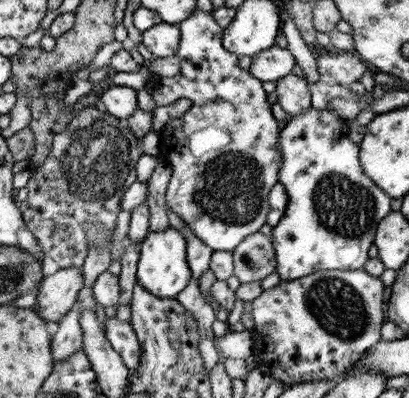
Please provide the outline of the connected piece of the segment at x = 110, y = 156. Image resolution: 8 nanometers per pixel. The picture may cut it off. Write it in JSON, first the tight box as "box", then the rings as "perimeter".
{"box":[20,103,144,269],"perimeter":[[[84,103],[78,105],[78,108],[73,113],[73,118],[70,119],[70,122],[66,124],[66,128],[62,132],[58,132],[57,135],[52,135],[53,146],[50,147],[49,155],[43,160],[42,164],[39,164],[38,168],[32,169],[32,175],[27,184],[27,198],[20,203],[21,205],[21,214],[24,216],[26,228],[35,236],[39,247],[42,249],[42,252],[46,256],[50,256],[60,269],[70,269],[73,267],[81,268],[84,264],[84,259],[88,254],[88,241],[85,237],[85,228],[83,226],[86,223],[102,223],[109,228],[109,247],[112,250],[111,246],[111,235],[113,233],[114,227],[116,226],[116,218],[118,213],[121,211],[119,204],[124,192],[126,189],[136,181],[136,165],[138,159],[144,154],[142,147],[142,139],[134,136],[134,132],[130,130],[130,127],[127,126],[126,121],[122,119],[116,119],[115,116],[108,115],[107,112],[103,109],[98,108],[97,106],[89,106]]]}

